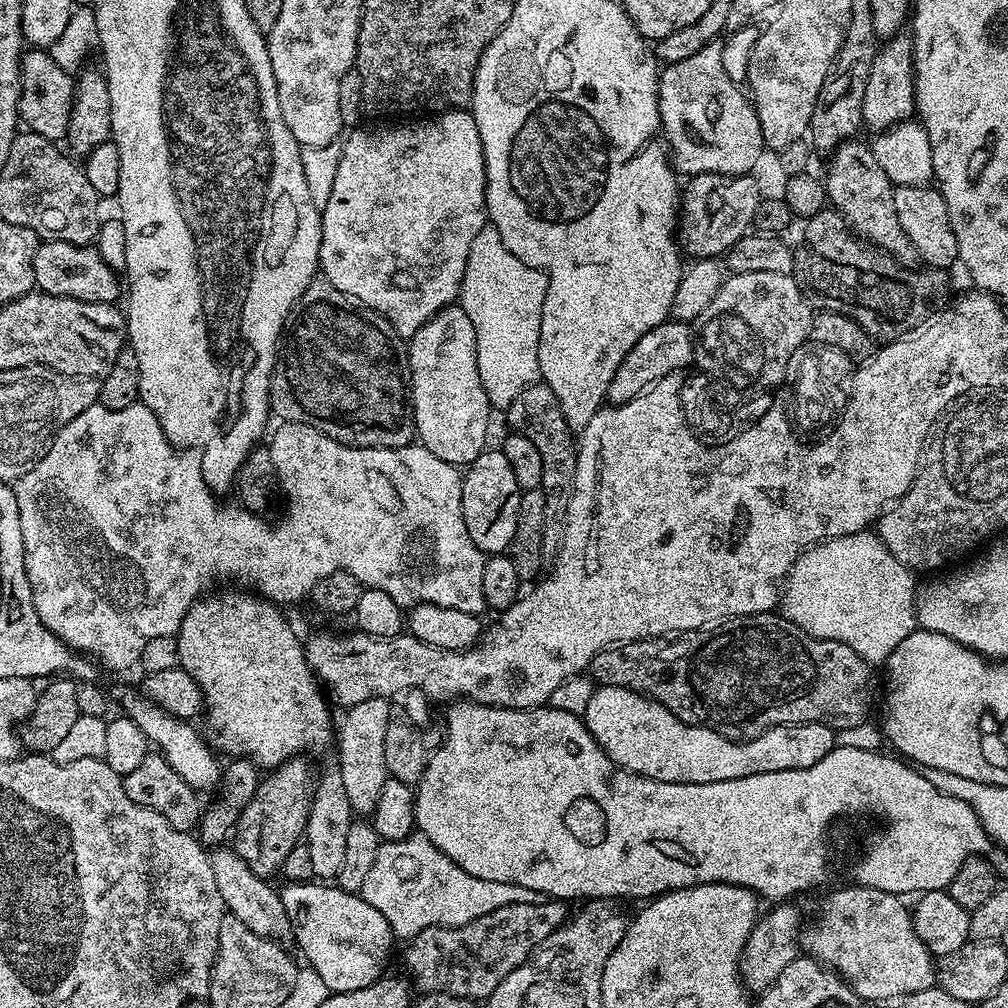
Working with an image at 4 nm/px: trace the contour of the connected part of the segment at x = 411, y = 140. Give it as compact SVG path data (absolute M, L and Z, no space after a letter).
M453 110L429 115L427 118L412 118L409 124L384 124L381 128L355 129L352 137L343 141L340 149L340 161L336 163L337 174L334 176L330 198L320 213L322 222L322 246L320 247L320 272L338 290L342 290L373 308L392 323L399 336L410 338L430 318L447 308L459 297L462 278L466 274L466 258L470 258L470 246L474 243L474 234L482 230L488 220L488 207L486 206L486 166L484 165L484 147L482 138L478 134L478 122L474 122L471 111Z

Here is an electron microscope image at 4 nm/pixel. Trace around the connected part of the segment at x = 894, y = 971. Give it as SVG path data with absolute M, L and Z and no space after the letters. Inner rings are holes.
M858 883L851 887L840 888L825 898L816 921L803 929L803 951L832 969L864 1002L891 1002L933 987L934 957L914 934L909 905L904 905L905 901L894 892L863 888Z

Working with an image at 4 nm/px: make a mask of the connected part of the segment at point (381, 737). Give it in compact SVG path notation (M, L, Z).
M371 696L366 702L358 702L343 714L344 721L338 724L338 744L340 740L340 765L338 771L346 798L350 798L353 813L360 818L371 817L378 806L382 786L390 779L386 766L386 730L394 713L383 696Z

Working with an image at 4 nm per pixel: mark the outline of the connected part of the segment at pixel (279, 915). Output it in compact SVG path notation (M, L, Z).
M231 847L211 849L210 866L214 866L214 878L218 882L218 894L224 899L224 907L238 918L238 922L246 922L246 926L259 936L284 938L280 936L287 937L291 933L292 927L286 918L286 906L282 906L279 891L275 887L272 889L265 877L254 874Z

